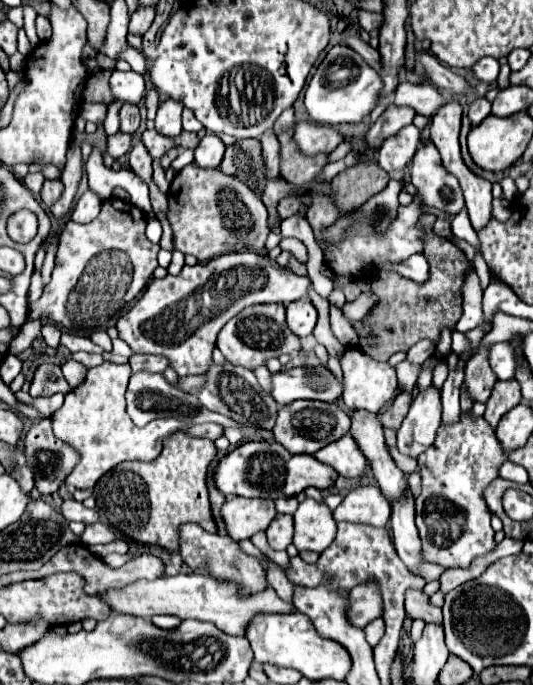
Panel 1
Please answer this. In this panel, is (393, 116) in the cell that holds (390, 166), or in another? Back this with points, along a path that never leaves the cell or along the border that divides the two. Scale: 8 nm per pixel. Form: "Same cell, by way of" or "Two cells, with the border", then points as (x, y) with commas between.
Two cells, with the border (374, 151), (378, 149), (385, 138), (397, 134), (401, 128), (413, 123)

